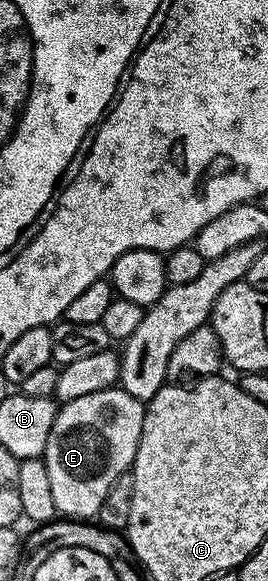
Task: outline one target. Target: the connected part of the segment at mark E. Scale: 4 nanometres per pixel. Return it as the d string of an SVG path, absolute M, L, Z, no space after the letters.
M119 388L78 396L78 400L65 402L57 409L54 428L50 428L50 440L46 440L42 455L46 472L50 472L50 493L54 496L57 515L79 520L92 520L99 515L114 480L132 469L142 436L145 409L145 403Z

